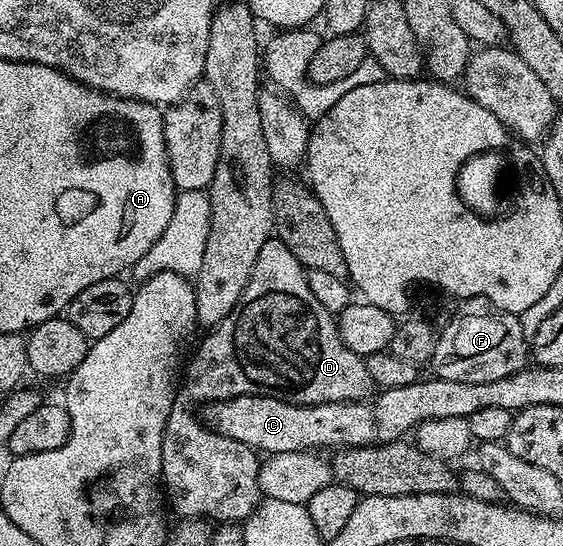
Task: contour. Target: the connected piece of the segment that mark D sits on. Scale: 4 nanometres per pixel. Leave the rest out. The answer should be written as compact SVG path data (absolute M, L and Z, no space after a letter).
M269 242L262 246L262 254L258 254L258 262L254 262L252 281L246 286L246 290L242 294L240 301L237 302L236 308L230 310L230 314L226 314L226 318L222 318L222 322L211 329L207 335L208 337L197 346L196 353L192 356L192 361L189 364L187 361L186 372L188 368L188 377L185 380L183 377L182 380L182 392L184 388L185 394L192 400L215 402L218 400L229 400L235 396L266 396L290 401L292 404L330 404L336 401L364 402L373 395L374 385L370 378L370 370L365 357L354 354L354 350L350 350L344 345L333 313L328 312L326 306L322 306L322 302L318 302L318 298L314 298L314 294L308 285L304 265L298 262L298 258L294 258L294 254L290 254L290 250L285 244Z

